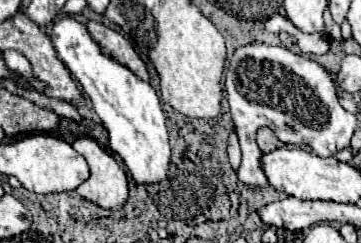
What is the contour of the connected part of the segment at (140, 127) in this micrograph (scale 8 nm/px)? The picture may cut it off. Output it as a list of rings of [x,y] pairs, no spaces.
[[[59,16],[53,22],[49,38],[57,52],[57,58],[71,72],[71,76],[79,80],[83,92],[91,98],[97,116],[109,132],[111,150],[123,158],[133,180],[137,184],[161,182],[169,170],[171,150],[165,116],[155,88],[149,82],[137,78],[121,62],[115,62],[115,58],[103,54],[101,46],[91,38],[85,24],[75,16]]]

